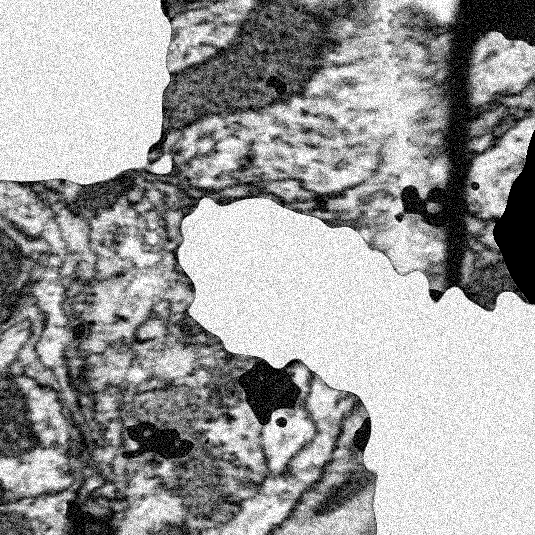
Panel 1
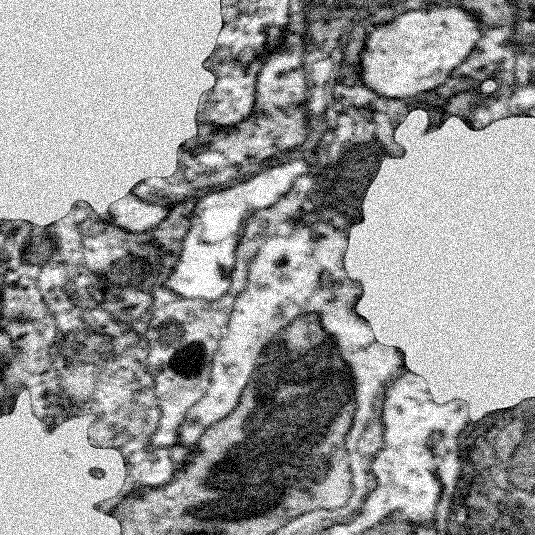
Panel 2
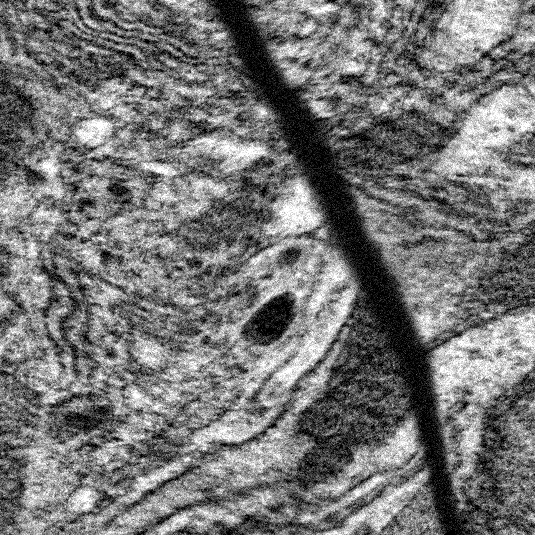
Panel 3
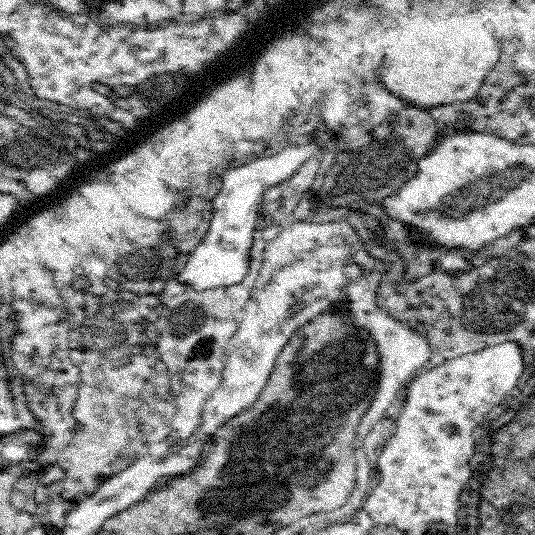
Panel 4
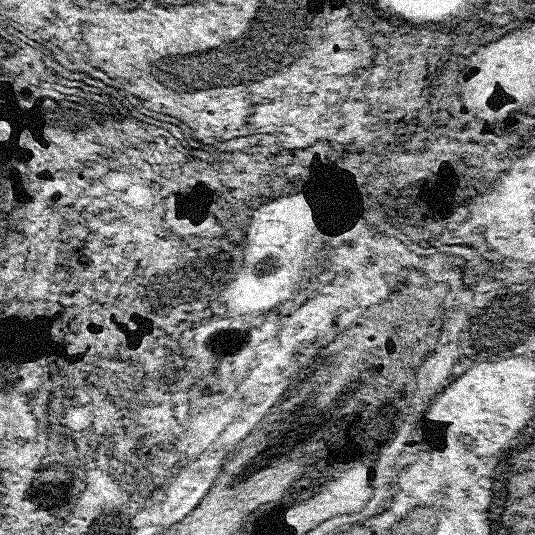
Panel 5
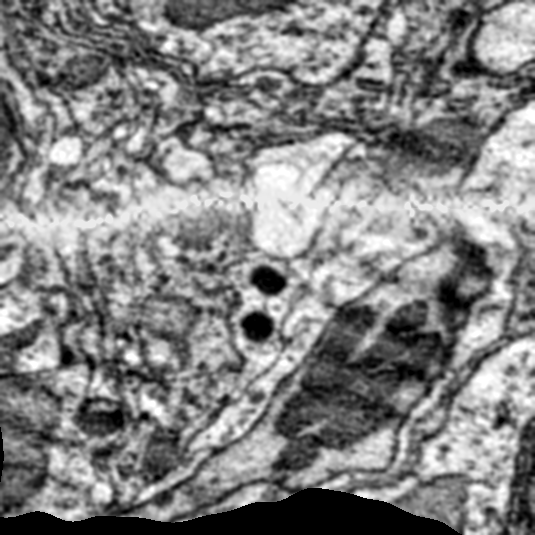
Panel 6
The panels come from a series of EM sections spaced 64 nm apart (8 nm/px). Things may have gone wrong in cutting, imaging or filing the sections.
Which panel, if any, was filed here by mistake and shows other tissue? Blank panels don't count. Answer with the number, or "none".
none

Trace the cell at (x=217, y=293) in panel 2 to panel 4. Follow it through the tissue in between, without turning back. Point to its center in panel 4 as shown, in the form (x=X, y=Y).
(x=222, y=261)

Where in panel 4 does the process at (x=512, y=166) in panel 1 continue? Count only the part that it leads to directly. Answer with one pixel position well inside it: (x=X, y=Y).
(x=477, y=186)

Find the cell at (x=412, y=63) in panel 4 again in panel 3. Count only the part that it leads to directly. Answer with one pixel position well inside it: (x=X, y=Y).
(x=476, y=20)

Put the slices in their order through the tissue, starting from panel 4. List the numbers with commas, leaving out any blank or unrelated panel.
4, 2, 3, 6, 5, 1

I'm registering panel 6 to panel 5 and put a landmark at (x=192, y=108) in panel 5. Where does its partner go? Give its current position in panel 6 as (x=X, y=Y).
(x=206, y=41)

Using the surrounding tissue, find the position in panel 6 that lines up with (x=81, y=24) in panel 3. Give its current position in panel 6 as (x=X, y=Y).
(x=60, y=30)

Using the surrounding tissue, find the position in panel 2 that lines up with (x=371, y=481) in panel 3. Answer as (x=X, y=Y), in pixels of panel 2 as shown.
(x=310, y=514)

